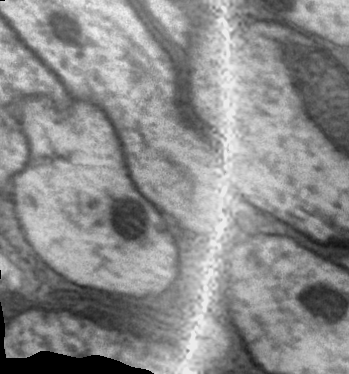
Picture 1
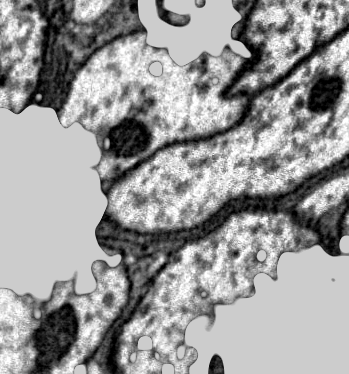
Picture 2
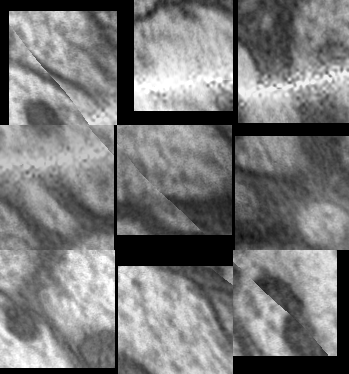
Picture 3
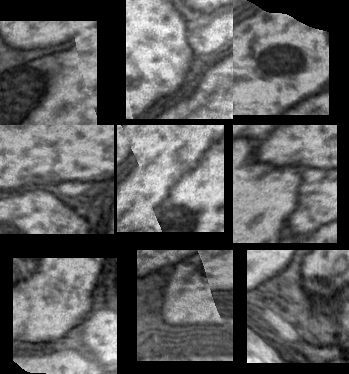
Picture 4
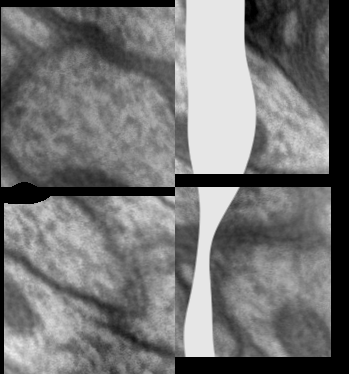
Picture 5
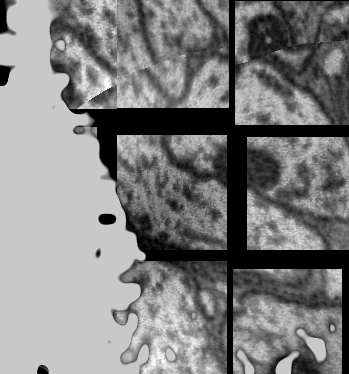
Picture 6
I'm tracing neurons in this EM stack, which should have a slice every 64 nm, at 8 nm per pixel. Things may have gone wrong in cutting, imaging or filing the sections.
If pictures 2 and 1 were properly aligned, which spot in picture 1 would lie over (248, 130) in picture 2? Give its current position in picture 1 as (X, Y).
(112, 105)

